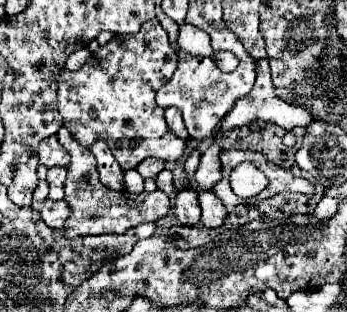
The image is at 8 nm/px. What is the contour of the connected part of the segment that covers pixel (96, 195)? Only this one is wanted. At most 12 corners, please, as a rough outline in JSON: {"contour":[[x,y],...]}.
{"contour":[[67,127],[65,237],[125,233],[171,209],[163,191],[113,191]]}

